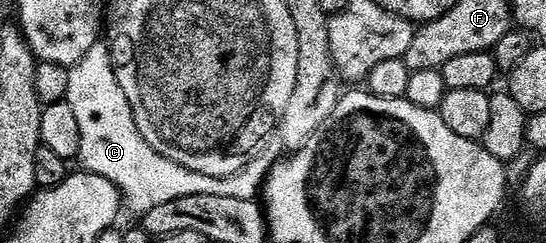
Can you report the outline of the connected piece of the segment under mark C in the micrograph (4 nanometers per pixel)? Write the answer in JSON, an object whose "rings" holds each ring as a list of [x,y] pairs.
{"rings":[[[98,40],[91,48],[91,52],[87,52],[87,56],[83,56],[83,60],[79,60],[71,67],[65,101],[71,104],[71,109],[79,119],[79,136],[81,137],[79,162],[85,165],[82,167],[88,173],[103,176],[107,180],[111,180],[111,184],[120,188],[123,206],[128,213],[130,210],[137,216],[143,216],[147,212],[151,212],[151,208],[159,208],[159,204],[168,204],[171,200],[179,200],[179,196],[235,196],[236,198],[256,199],[262,193],[262,175],[242,172],[226,178],[212,178],[191,172],[187,168],[175,164],[175,160],[167,160],[167,156],[155,152],[155,148],[151,148],[151,144],[147,144],[147,140],[143,140],[143,136],[135,124],[131,104],[123,92],[123,88],[119,88],[119,80],[113,71],[108,41]]]}

